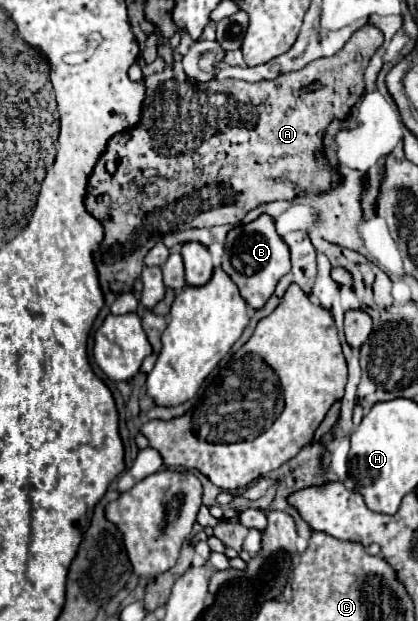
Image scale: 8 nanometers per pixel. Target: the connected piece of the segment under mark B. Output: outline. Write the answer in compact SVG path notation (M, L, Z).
M259 215L249 225L237 225L227 235L225 243L225 261L221 261L223 271L233 279L233 283L239 287L241 297L245 303L253 309L263 309L267 299L273 295L277 281L289 273L291 261L289 261L289 247L285 241L277 235L275 223L269 215Z

